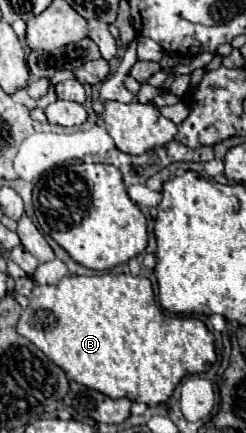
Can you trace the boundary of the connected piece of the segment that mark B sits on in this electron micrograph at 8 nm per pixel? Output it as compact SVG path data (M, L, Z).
M103 273L93 277L67 275L57 285L35 285L29 307L23 309L17 323L17 333L39 347L71 381L101 391L111 399L131 397L149 405L165 403L185 375L203 373L215 361L213 335L203 321L163 313L155 303L151 281L125 273Z

